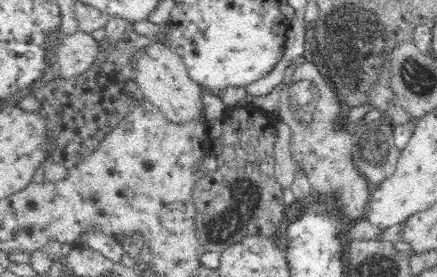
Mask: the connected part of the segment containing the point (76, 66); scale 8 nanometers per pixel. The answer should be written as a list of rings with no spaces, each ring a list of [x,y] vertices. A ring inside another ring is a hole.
[[[81,31],[67,35],[55,56],[57,77],[67,80],[79,74],[85,75],[92,68],[94,58],[99,54],[98,49],[102,46],[90,34]]]

